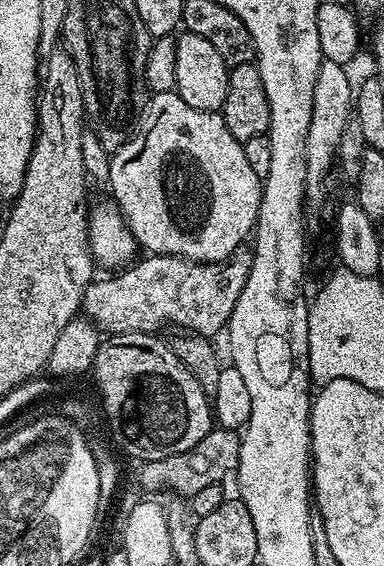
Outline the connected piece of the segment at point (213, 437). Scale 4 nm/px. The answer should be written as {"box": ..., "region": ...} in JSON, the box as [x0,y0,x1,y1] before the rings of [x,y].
{"box":[138,427,241,498],"region":[[[212,427],[209,434],[205,434],[205,438],[201,438],[201,442],[197,442],[197,446],[193,446],[189,450],[185,450],[181,454],[173,454],[169,458],[161,458],[160,460],[149,460],[138,465],[139,467],[139,484],[144,488],[144,493],[159,494],[155,492],[163,492],[168,488],[171,492],[183,496],[179,498],[189,498],[193,494],[197,494],[197,490],[202,490],[204,486],[213,486],[214,484],[223,484],[226,476],[236,471],[239,466],[239,442],[241,436],[238,431],[230,428]]]}

